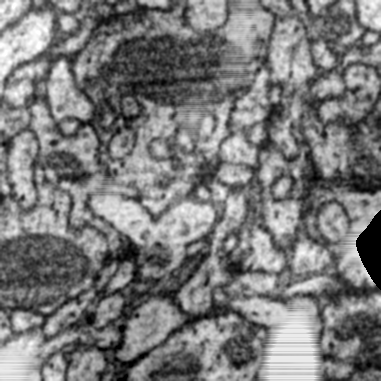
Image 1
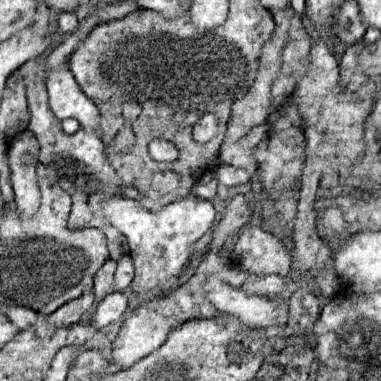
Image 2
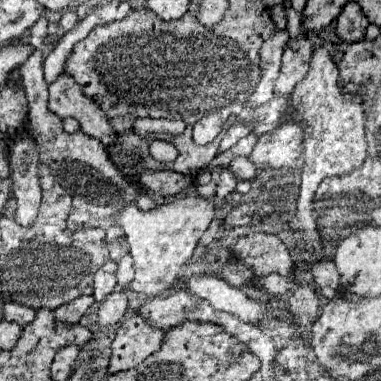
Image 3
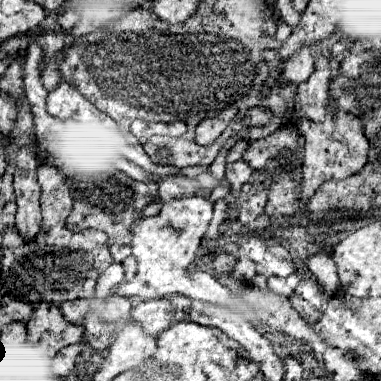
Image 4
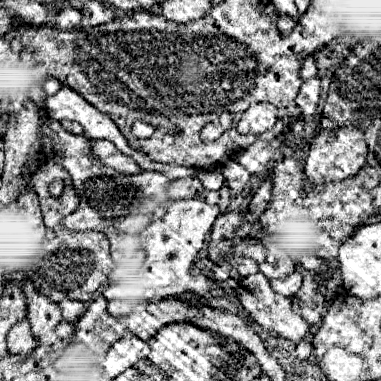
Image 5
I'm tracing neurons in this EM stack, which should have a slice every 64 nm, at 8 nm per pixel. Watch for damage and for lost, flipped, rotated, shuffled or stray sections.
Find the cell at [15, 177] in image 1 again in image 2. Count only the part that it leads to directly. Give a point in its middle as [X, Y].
[24, 152]

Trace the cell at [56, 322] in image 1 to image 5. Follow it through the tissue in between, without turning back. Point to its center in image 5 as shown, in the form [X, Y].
[72, 310]

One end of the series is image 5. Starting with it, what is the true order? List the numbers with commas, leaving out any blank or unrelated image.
5, 4, 3, 2, 1

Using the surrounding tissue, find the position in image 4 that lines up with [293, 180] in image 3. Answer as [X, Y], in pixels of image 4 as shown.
[293, 180]

